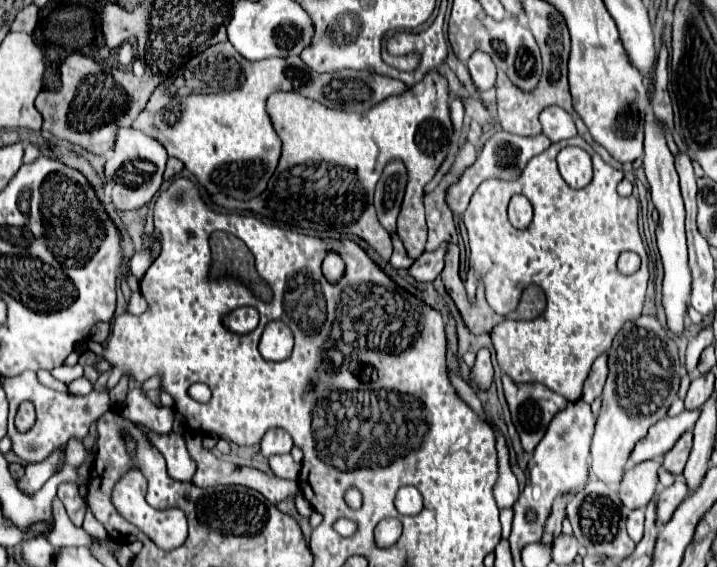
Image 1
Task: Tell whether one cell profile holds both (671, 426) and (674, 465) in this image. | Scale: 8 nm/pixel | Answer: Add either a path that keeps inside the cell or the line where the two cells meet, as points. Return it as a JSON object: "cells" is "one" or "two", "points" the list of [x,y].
{"cells":"two","points":[[660,461],[672,449],[672,446],[676,444],[676,442],[680,439],[680,436],[684,435],[684,432],[693,429]]}

